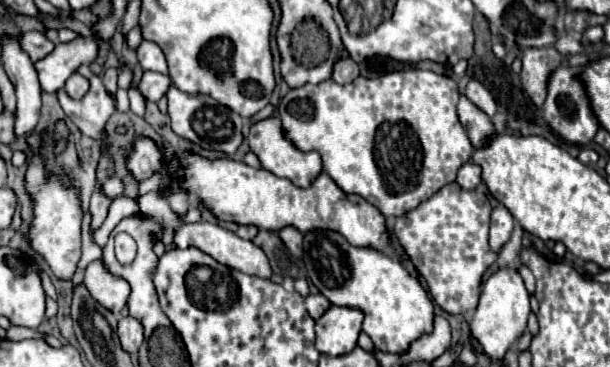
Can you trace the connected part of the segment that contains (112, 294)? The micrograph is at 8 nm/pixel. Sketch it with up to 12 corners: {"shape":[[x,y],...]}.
{"shape":[[100,261],[86,267],[84,287],[94,301],[118,315],[130,287]]}

